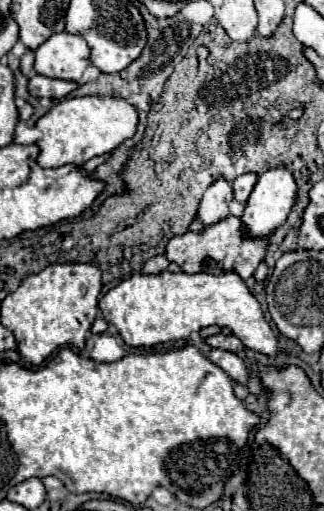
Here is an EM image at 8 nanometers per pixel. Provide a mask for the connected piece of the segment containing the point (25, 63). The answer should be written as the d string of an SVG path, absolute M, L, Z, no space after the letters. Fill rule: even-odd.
M28 49L28 51L22 55L22 59L20 59L20 69L22 69L22 73L24 73L26 77L32 77L32 69L34 69L34 51L32 51L32 49Z

